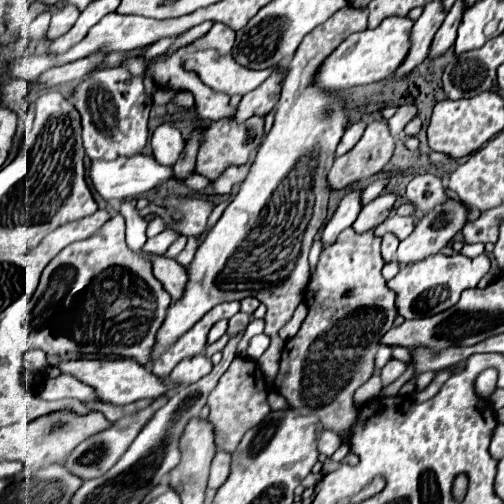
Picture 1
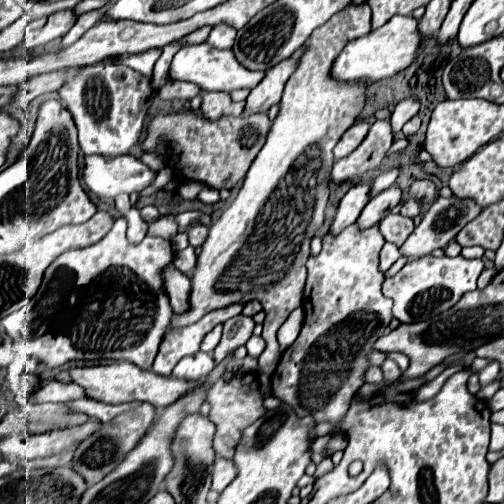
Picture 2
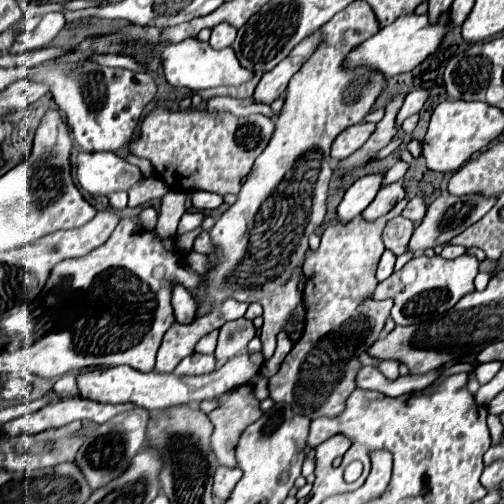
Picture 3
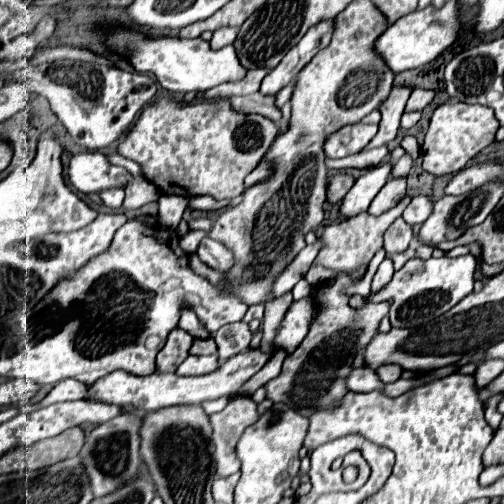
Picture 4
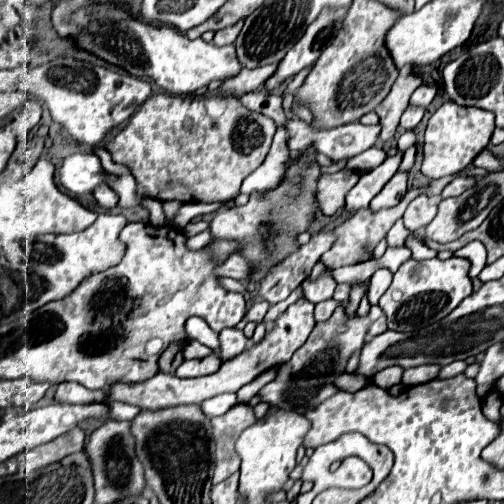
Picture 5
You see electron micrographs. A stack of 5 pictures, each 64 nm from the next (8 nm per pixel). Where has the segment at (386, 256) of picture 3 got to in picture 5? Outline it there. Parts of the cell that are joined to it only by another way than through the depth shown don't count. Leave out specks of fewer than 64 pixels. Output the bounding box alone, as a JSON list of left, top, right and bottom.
[368,268,392,304]

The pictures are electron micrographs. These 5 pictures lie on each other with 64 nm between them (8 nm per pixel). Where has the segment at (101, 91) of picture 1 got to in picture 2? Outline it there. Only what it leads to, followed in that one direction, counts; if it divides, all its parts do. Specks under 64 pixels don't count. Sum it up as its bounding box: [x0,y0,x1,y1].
[60,64,154,160]

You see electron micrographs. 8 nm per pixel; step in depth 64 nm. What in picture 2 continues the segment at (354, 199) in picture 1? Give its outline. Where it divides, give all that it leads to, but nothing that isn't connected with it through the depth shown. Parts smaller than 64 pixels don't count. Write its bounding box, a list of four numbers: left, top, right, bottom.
[330,182,370,232]

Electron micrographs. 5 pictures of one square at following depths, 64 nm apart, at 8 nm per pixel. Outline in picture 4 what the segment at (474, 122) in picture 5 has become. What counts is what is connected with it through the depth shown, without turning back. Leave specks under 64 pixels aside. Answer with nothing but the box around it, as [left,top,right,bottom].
[422,102,500,176]

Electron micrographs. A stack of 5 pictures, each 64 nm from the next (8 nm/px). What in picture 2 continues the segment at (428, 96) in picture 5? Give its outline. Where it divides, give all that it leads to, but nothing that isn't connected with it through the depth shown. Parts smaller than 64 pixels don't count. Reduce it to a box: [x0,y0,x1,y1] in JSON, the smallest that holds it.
[390,98,420,134]

